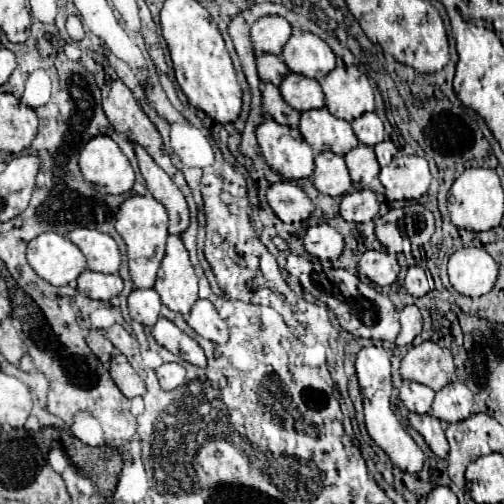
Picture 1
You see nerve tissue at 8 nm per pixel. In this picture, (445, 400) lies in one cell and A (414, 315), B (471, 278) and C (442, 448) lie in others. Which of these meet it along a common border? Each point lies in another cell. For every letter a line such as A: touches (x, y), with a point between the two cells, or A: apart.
A: apart
B: apart
C: touches (436, 417)

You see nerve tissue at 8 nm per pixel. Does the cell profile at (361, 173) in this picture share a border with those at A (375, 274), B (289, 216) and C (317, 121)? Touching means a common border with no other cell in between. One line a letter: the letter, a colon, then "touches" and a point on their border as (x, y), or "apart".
A: apart
B: apart
C: touches (352, 148)

